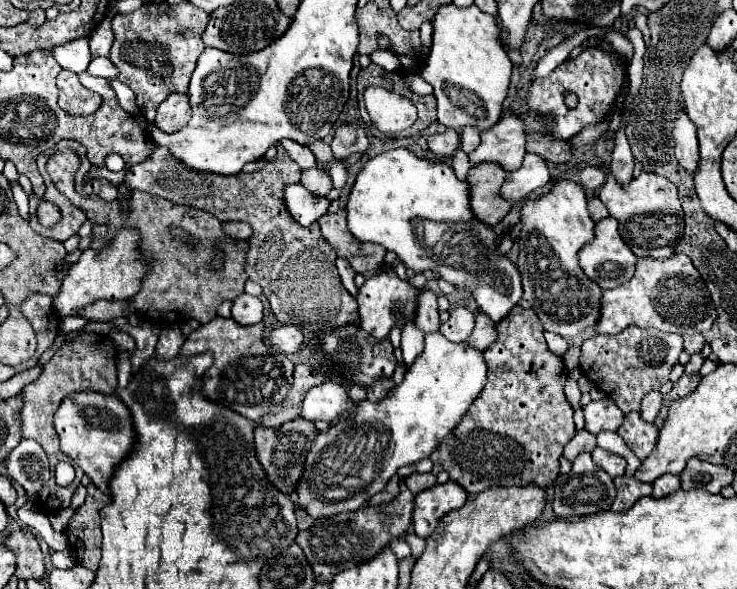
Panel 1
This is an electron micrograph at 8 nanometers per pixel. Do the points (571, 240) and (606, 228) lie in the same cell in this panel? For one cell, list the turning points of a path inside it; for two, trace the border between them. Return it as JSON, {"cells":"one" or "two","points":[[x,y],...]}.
{"cells":"two","points":[[595,223],[595,238],[592,238],[591,242],[580,248],[579,253],[577,253],[580,268],[583,269],[584,274],[588,275],[588,277]]}

